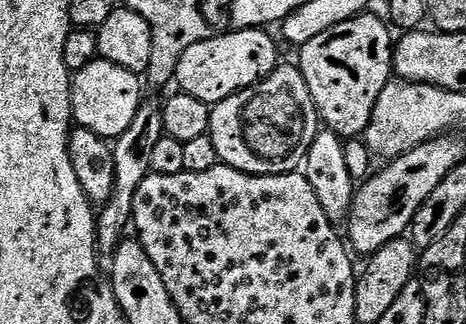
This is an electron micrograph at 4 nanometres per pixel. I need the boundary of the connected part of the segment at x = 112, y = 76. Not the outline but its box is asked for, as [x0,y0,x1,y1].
[72,57,142,141]

